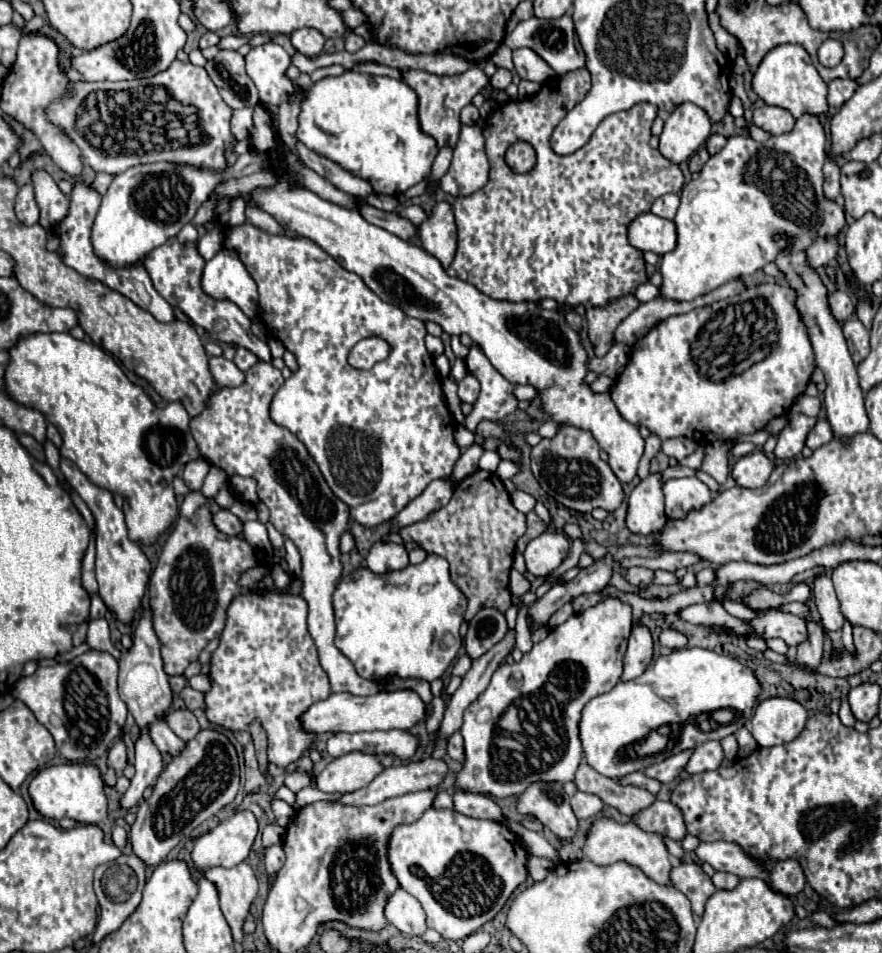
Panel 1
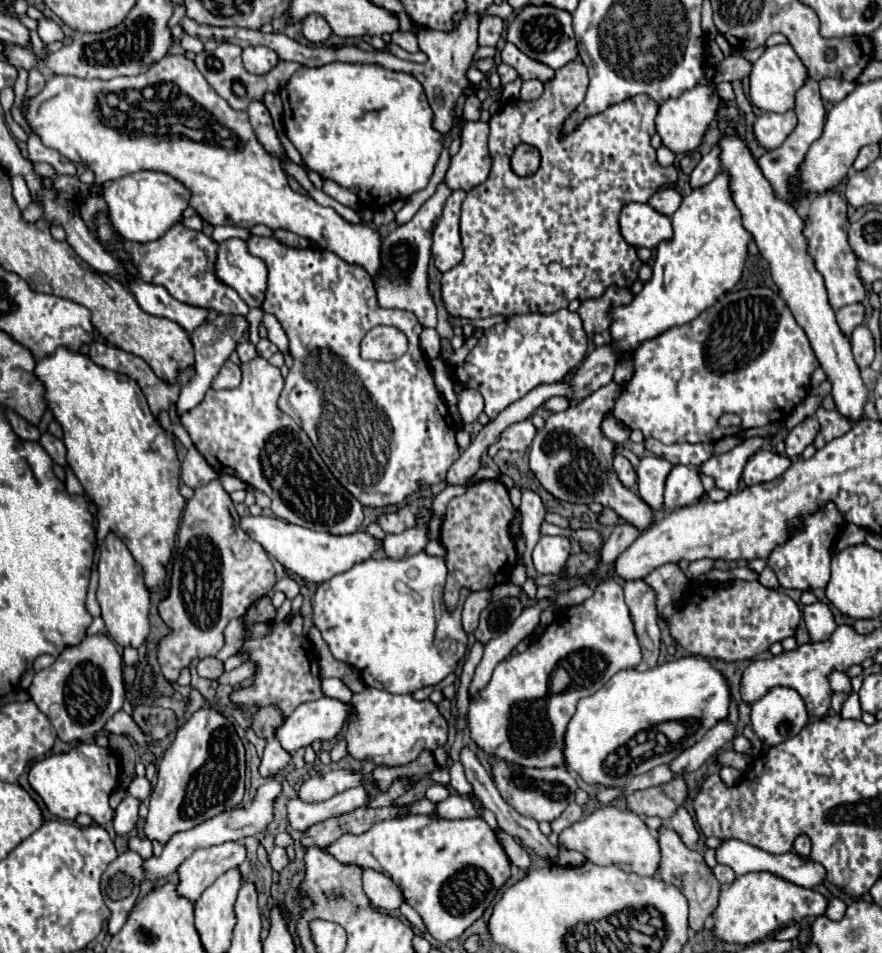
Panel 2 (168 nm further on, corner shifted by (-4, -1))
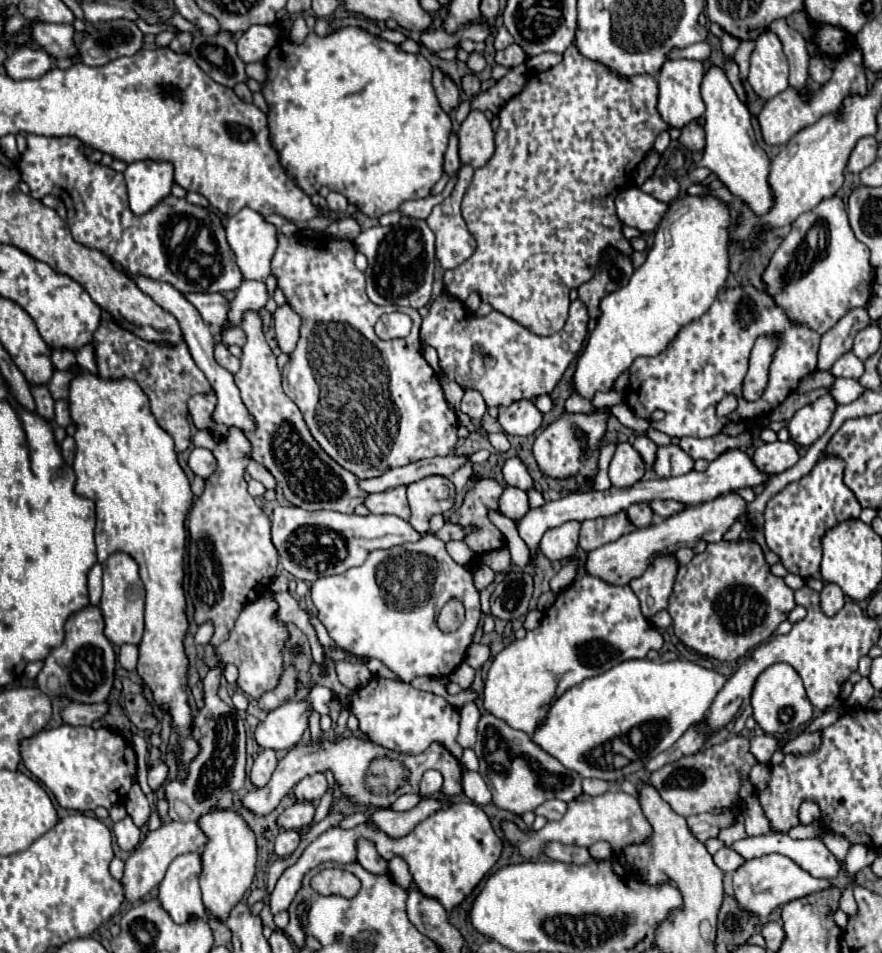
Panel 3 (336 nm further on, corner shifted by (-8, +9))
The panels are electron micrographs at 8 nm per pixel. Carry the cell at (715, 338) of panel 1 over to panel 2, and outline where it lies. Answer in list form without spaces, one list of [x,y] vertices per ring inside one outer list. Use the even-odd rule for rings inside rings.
[[[768,287],[726,293],[694,321],[672,327],[640,345],[632,361],[634,375],[624,385],[612,413],[628,429],[640,429],[644,437],[654,437],[666,445],[716,443],[718,439],[736,435],[744,429],[784,421],[794,407],[806,399],[810,375],[820,365],[804,329],[796,323],[784,299]],[[724,413],[736,413],[742,423],[738,427],[720,427],[718,417]]]

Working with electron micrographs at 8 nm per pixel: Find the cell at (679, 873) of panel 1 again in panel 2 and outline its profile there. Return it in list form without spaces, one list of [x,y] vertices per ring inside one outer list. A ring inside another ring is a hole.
[[[662,825],[658,829],[658,845],[660,845],[660,851],[662,851],[662,859],[660,859],[660,865],[658,865],[660,879],[666,881],[666,883],[674,883],[676,887],[680,887],[680,891],[688,899],[688,909],[690,909],[688,925],[690,925],[690,929],[694,929],[696,933],[700,933],[702,927],[704,927],[704,921],[712,915],[712,911],[718,905],[720,883],[716,881],[712,869],[706,865],[704,857],[698,851],[688,849],[672,827]]]

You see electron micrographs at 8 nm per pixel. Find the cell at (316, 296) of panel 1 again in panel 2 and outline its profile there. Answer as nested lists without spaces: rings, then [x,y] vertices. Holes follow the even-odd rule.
[[[256,235],[248,239],[248,247],[250,253],[260,257],[268,267],[268,289],[262,309],[278,317],[294,357],[278,407],[308,433],[332,475],[368,507],[398,505],[416,489],[444,481],[450,465],[460,457],[460,449],[454,439],[454,419],[434,385],[428,359],[420,349],[422,325],[414,313],[378,307],[372,277],[360,269],[360,265],[348,265],[332,251],[318,253],[314,249],[294,249],[274,237]],[[376,325],[394,325],[406,333],[410,347],[400,359],[386,363],[360,357],[358,343],[364,333]]]

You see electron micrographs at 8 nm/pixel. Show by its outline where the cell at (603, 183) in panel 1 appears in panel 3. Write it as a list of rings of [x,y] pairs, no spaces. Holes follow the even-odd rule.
[[[574,45],[564,51],[562,63],[558,63],[556,67],[552,67],[548,71],[530,75],[526,87],[518,95],[514,95],[502,107],[502,111],[498,113],[500,115],[500,127],[494,133],[494,143],[496,143],[494,157],[484,167],[474,171],[474,179],[472,179],[472,183],[466,189],[466,195],[462,199],[462,215],[464,215],[464,221],[468,225],[468,231],[478,241],[478,247],[476,247],[476,251],[470,259],[466,259],[456,269],[448,269],[444,273],[444,293],[456,297],[460,301],[466,301],[470,293],[478,293],[484,303],[490,303],[496,311],[516,319],[518,323],[522,323],[524,327],[528,327],[536,335],[554,335],[554,333],[558,333],[564,327],[566,317],[568,317],[570,289],[578,289],[582,283],[592,279],[592,275],[596,273],[596,265],[602,257],[602,251],[606,247],[616,247],[620,253],[624,253],[628,257],[634,253],[630,241],[624,239],[624,235],[622,235],[622,223],[616,217],[614,199],[616,199],[620,189],[634,183],[632,179],[634,179],[636,167],[644,161],[648,151],[654,147],[656,135],[662,129],[668,127],[656,111],[656,101],[658,101],[658,83],[656,83],[654,77],[636,75],[636,77],[626,79],[626,77],[612,75],[612,71],[608,71],[604,65],[582,57]]]

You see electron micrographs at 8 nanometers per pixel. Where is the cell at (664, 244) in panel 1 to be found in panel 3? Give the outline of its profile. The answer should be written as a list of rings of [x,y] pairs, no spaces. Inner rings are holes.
[[[636,185],[626,187],[616,197],[616,213],[618,213],[618,219],[624,225],[636,227],[642,233],[654,231],[666,211],[668,211],[668,205],[666,203],[654,199],[652,195],[644,193]]]

